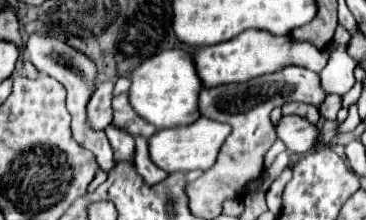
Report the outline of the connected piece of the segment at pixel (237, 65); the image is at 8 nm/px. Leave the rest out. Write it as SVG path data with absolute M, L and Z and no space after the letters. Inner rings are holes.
M246 30L234 36L228 42L196 48L192 52L196 74L202 80L202 86L220 86L230 82L246 82L250 78L258 78L262 74L270 74L284 66L306 66L312 72L320 72L328 64L328 52L318 50L308 42L294 42L290 36L272 36L264 30Z

